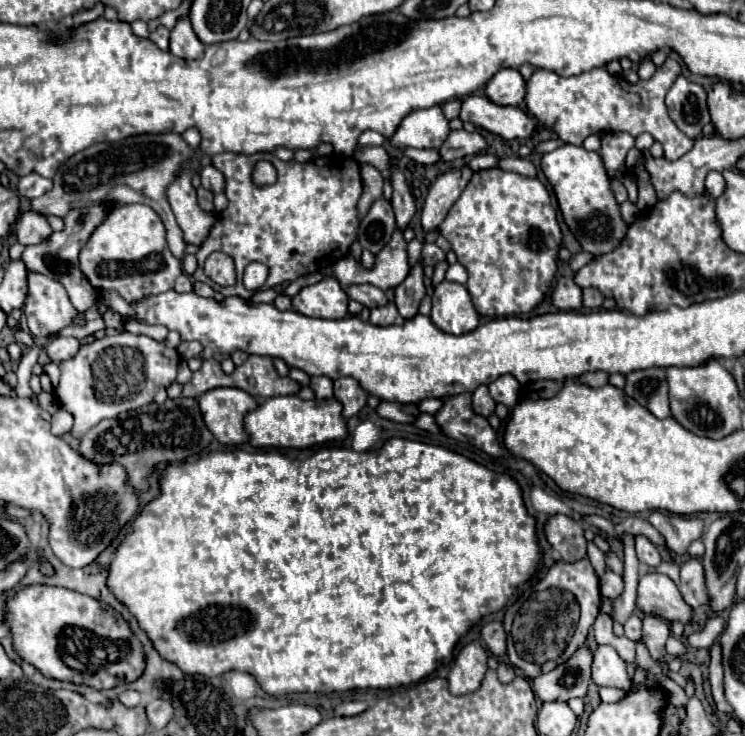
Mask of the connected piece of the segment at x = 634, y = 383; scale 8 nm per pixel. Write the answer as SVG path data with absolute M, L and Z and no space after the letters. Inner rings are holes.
M662 368L634 370L626 374L624 392L640 406L648 408L656 418L670 416L668 386L666 386L666 376Z

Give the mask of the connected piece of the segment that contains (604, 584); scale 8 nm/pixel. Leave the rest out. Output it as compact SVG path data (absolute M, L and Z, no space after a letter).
M606 568L600 578L600 590L602 590L602 596L616 598L622 592L622 576L612 572L610 568Z

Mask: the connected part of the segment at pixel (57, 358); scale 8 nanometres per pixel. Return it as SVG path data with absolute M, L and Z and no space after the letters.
M58 336L58 338L52 338L52 340L48 342L46 352L48 352L50 360L58 364L58 362L62 362L62 360L74 358L74 356L78 354L80 346L82 346L82 344L80 344L78 338L72 338L72 336L62 338L62 336Z

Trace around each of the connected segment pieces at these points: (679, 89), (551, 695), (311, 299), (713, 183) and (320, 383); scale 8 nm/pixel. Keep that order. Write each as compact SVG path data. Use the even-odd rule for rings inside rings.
M678 76L668 90L666 106L676 126L692 140L698 138L702 134L702 126L710 122L706 90L700 84L686 80L684 76Z
M580 648L568 662L556 666L548 674L540 674L532 680L532 690L542 702L568 702L570 698L584 698L590 682L592 654L588 648Z
M326 276L322 282L302 288L292 298L292 310L312 318L340 320L348 316L348 294L336 278Z
M710 172L706 176L706 192L712 196L712 198L718 198L718 194L722 194L724 190L724 178L720 172Z
M328 376L312 378L310 388L314 390L314 394L316 394L318 400L322 400L322 398L332 398L332 396L334 396L334 392L332 392L332 380L330 380Z

